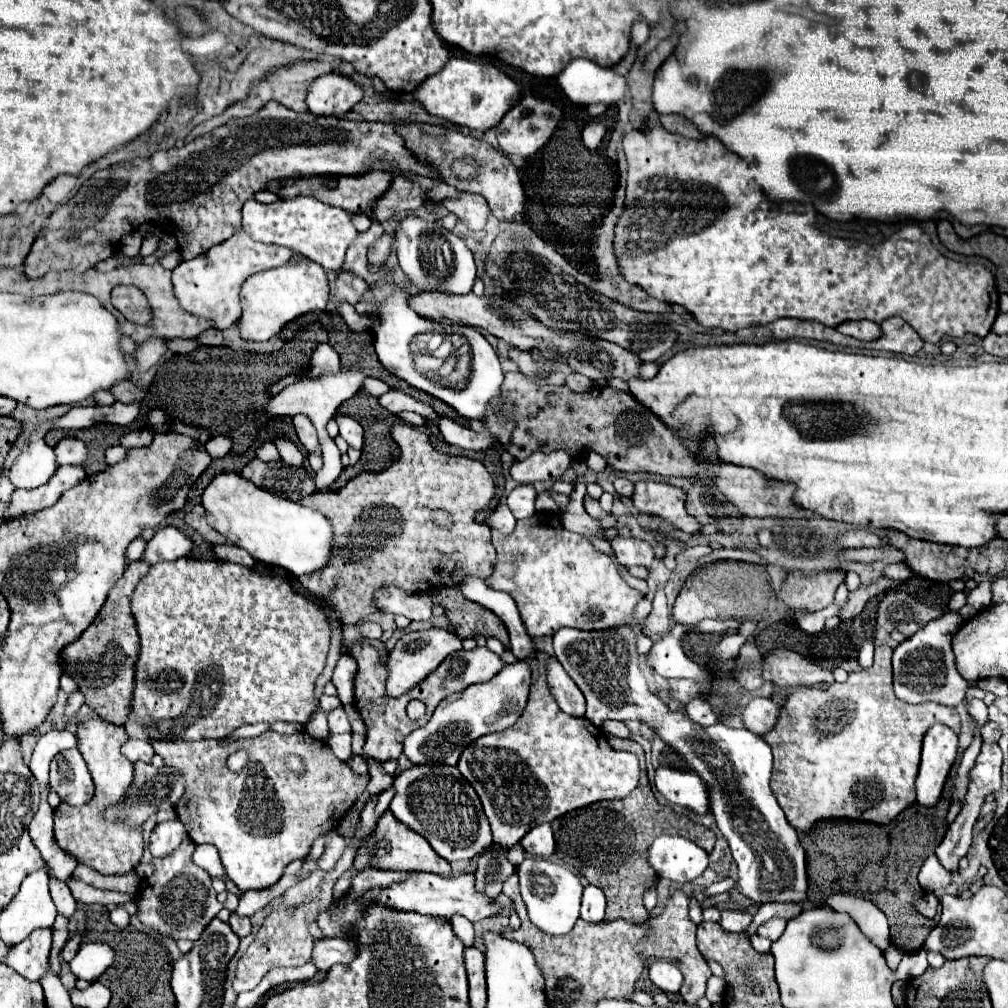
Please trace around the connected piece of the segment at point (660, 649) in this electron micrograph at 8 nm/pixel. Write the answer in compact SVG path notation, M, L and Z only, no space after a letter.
M683 624L673 626L671 634L667 634L665 638L661 638L653 644L653 648L647 656L647 664L663 678L691 678L691 680L695 680L705 690L703 696L707 696L711 684L709 684L705 668L701 668L699 664L693 664L681 648L683 634L691 632L691 630L695 632L697 628L683 626Z

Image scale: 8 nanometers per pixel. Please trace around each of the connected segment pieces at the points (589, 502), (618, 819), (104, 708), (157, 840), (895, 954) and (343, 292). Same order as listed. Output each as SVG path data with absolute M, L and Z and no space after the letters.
M585 496L585 510L587 510L589 516L593 516L593 518L597 518L597 520L603 520L605 516L609 516L607 512L601 510L599 502L597 502L595 498L589 498L589 496Z
M609 736L609 744L615 750L633 752L641 762L641 782L639 786L623 800L607 800L597 802L579 810L573 810L561 818L551 822L555 834L555 852L557 856L575 866L593 886L599 886L607 898L605 922L611 920L627 920L631 924L643 924L649 912L641 904L641 896L645 892L649 878L657 878L655 870L647 862L647 850L653 840L661 834L679 834L693 840L707 854L711 854L715 846L715 834L699 822L693 822L687 814L677 814L669 806L661 806L647 780L645 772L645 756L643 748L633 740L623 740L617 736Z
M141 560L131 562L125 568L123 576L117 580L117 584L113 586L113 590L109 592L109 598L103 610L99 612L99 616L95 618L95 622L83 632L83 636L77 642L69 644L61 654L63 670L75 678L91 710L113 724L125 724L131 712L129 702L133 698L135 662L139 652L139 636L131 614L131 596L147 570L149 570L149 564Z
M171 820L171 822L163 822L159 826L155 826L155 830L151 832L151 838L149 838L149 850L153 856L157 858L163 858L167 854L171 854L179 844L181 840L187 836L183 824L179 820Z
M891 944L887 950L885 950L885 958L887 958L887 964L889 964L889 968L891 970L895 970L897 966L899 966L899 962L901 962L901 958L903 958L903 950L901 948L897 948L895 944Z
M339 272L339 278L337 278L337 292L333 294L333 298L329 300L327 304L327 312L331 314L337 314L337 302L341 300L347 300L351 304L357 304L361 294L367 290L367 282L363 278L359 278L357 274L353 272Z

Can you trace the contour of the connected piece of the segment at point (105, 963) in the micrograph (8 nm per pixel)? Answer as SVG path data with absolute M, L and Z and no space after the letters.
M83 944L71 960L71 970L77 978L95 982L107 968L113 966L115 952L107 944Z

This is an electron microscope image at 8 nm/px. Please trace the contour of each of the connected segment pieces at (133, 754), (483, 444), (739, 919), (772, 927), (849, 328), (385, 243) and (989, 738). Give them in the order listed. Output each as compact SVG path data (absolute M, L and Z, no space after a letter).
M129 738L123 746L121 746L121 752L131 760L131 762L137 762L137 760L143 760L143 762L149 762L153 758L153 746L145 740L137 740L137 738Z
M439 416L439 432L445 438L445 442L465 450L487 450L493 444L485 434L473 432L471 428L465 428L445 416Z
M723 910L721 912L721 926L723 928L733 928L735 932L741 932L749 926L751 914L743 910Z
M771 918L757 928L757 934L763 938L769 938L769 940L777 940L781 936L781 932L785 930L785 924L787 924L787 920L783 920L783 918Z
M855 320L855 322L843 322L837 326L837 330L845 336L853 336L857 340L877 340L881 336L879 324L871 320Z
M383 235L368 249L368 261L370 264L380 267L389 257L393 244L392 235Z
M985 722L985 726L983 726L983 740L985 742L997 742L999 740L999 736L1001 736L1001 728L999 728L999 724L995 724L995 722Z

